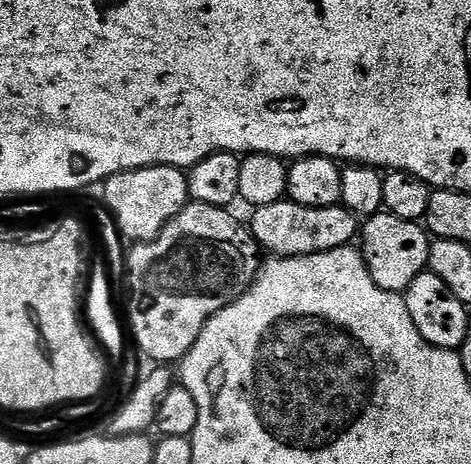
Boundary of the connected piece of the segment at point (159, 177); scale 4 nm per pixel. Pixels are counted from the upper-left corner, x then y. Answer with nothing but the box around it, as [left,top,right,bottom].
[108,166,188,238]

